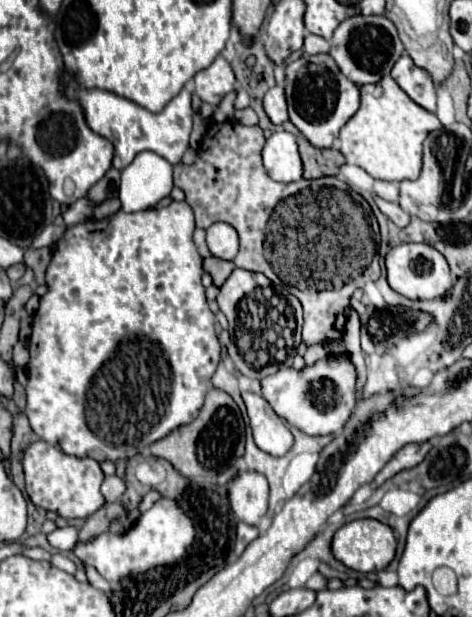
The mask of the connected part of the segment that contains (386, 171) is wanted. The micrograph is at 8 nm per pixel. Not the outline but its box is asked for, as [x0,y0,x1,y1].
[336,76,440,182]

